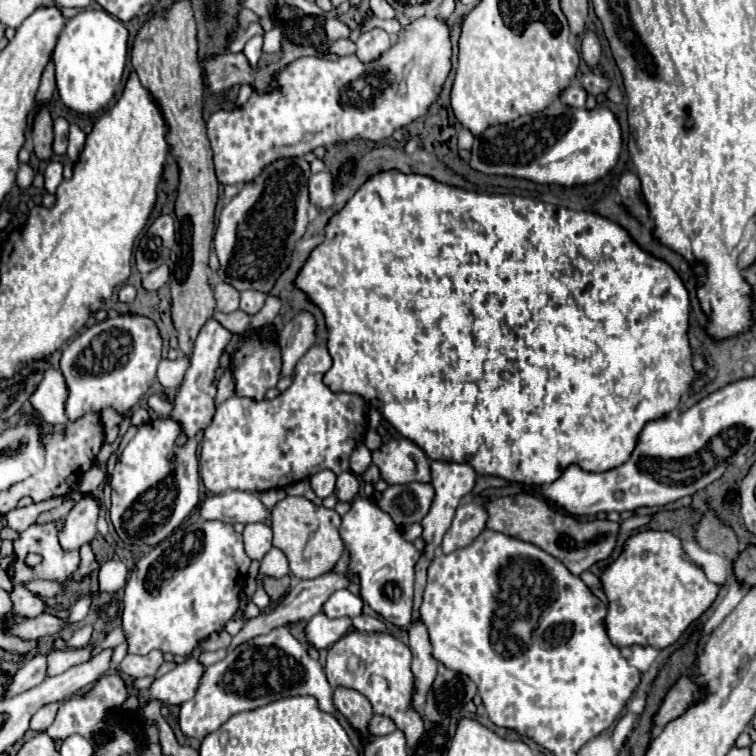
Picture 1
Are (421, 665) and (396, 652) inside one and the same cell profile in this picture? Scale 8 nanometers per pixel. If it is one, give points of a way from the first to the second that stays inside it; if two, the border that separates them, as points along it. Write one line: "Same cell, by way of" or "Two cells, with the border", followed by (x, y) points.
Two cells, with the border (409, 645), (409, 648), (413, 653), (411, 670), (414, 674), (414, 692), (411, 700), (411, 708), (418, 710)

